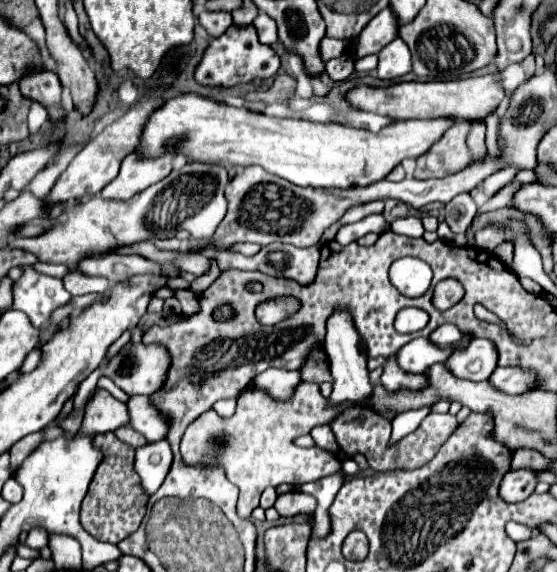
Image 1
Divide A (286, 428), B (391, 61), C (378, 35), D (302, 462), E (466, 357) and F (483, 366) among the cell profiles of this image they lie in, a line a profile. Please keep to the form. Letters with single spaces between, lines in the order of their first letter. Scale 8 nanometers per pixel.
A D
B
C
E F

